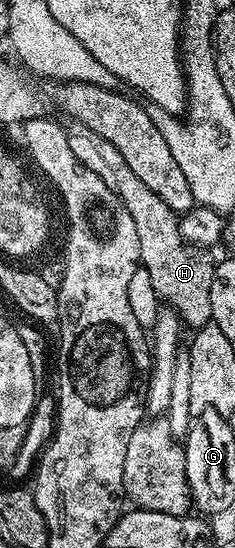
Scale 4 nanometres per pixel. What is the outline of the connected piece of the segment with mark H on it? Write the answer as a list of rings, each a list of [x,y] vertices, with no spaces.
[[[78,123],[68,124],[66,130],[69,151],[73,151],[73,155],[77,155],[77,159],[89,167],[89,171],[97,171],[97,175],[101,175],[105,187],[119,196],[119,202],[133,218],[137,227],[141,266],[149,271],[150,282],[156,288],[160,302],[174,309],[188,330],[194,331],[212,324],[211,288],[216,262],[211,261],[207,254],[210,252],[184,242],[179,230],[179,217],[169,207],[165,207],[157,191],[151,191],[145,187],[145,183],[141,183],[140,177],[129,168],[129,163],[125,163],[125,155],[121,155],[121,151],[117,151],[109,139],[101,139],[97,131],[89,131],[89,127]]]

